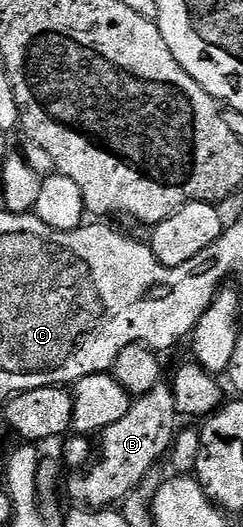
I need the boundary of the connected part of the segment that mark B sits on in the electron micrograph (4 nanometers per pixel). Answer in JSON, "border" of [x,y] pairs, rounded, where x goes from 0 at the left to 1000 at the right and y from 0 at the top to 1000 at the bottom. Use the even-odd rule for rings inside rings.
{"border":[[[658,727],[630,734],[630,742],[551,755],[531,782],[481,795],[481,803],[424,816],[424,846],[412,852],[403,846],[399,852],[403,865],[412,860],[424,869],[407,877],[395,873],[354,894],[313,896],[325,899],[292,915],[272,915],[267,935],[276,928],[280,939],[325,962],[370,962],[407,970],[428,962],[486,960],[638,890],[634,882],[671,865],[671,873],[691,865],[733,799],[745,799],[745,786],[720,778],[700,729]]]}

